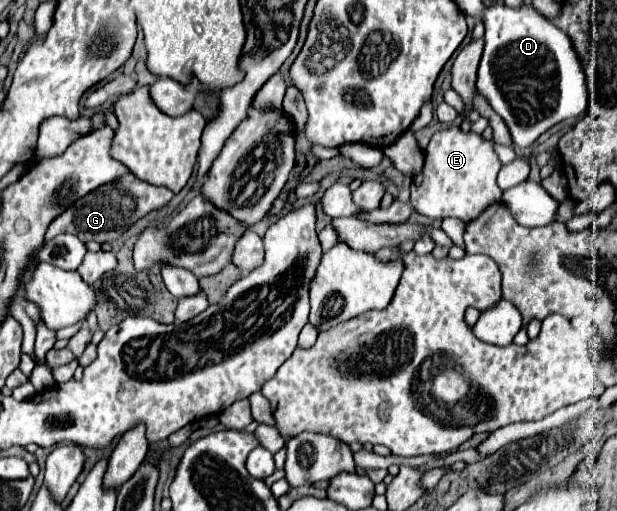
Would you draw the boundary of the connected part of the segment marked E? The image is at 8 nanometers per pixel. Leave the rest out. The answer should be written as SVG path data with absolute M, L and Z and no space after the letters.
M449 125L437 131L429 147L425 149L425 167L421 173L413 177L411 185L411 203L393 201L389 209L373 209L355 213L357 219L367 223L403 223L409 219L409 211L417 209L421 215L431 219L457 217L465 223L477 219L481 211L485 211L491 203L501 201L501 187L497 185L497 173L501 169L501 161L495 153L495 141L483 139L481 133L461 131L457 125Z

